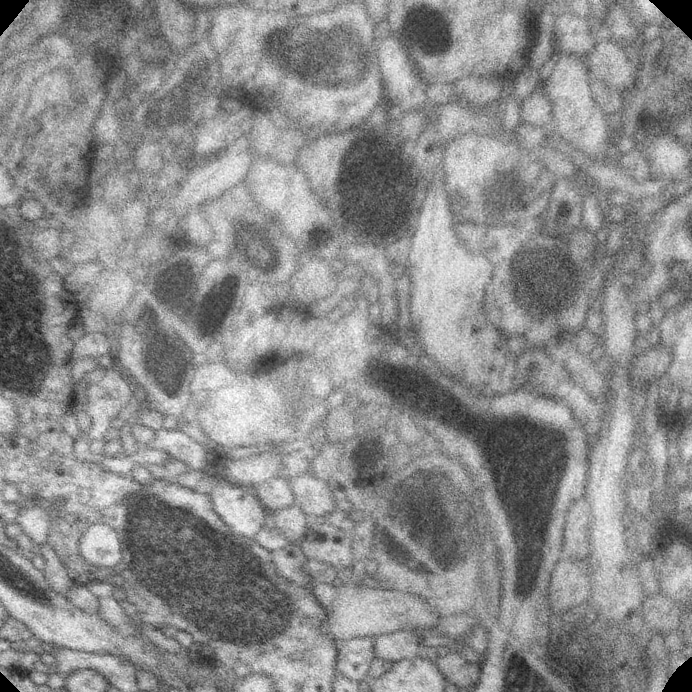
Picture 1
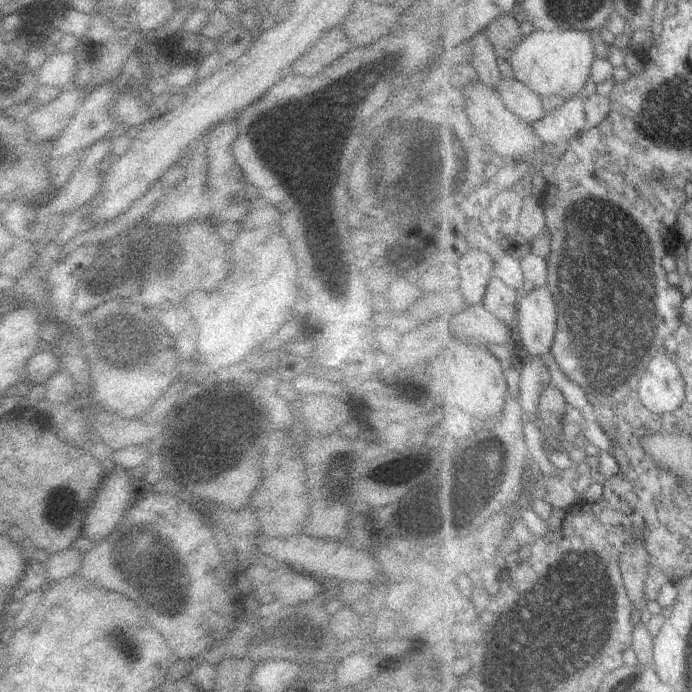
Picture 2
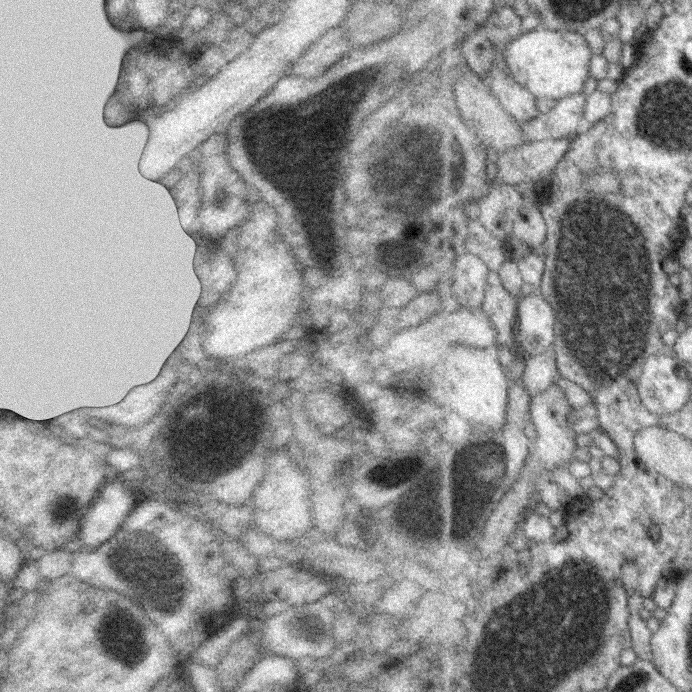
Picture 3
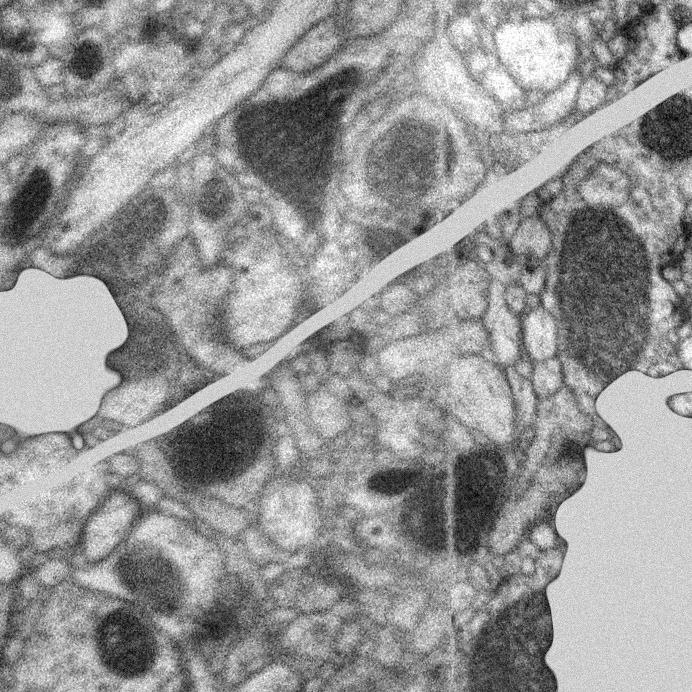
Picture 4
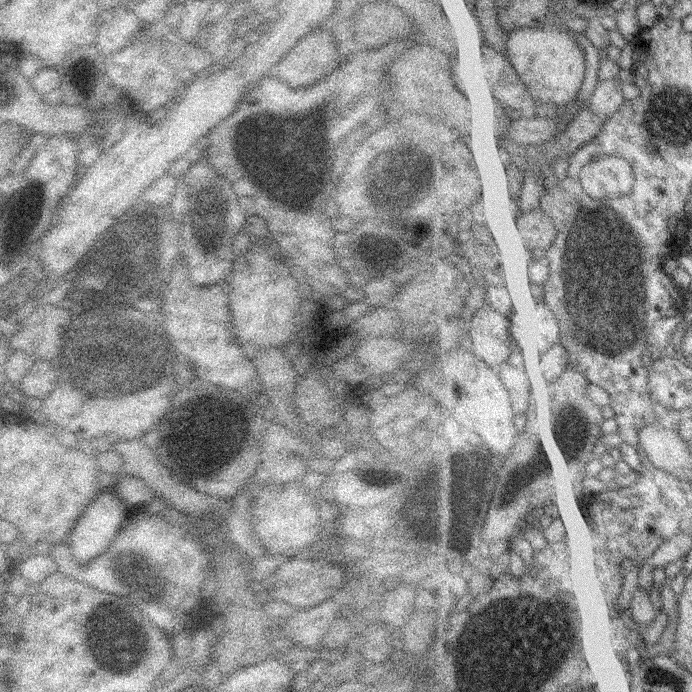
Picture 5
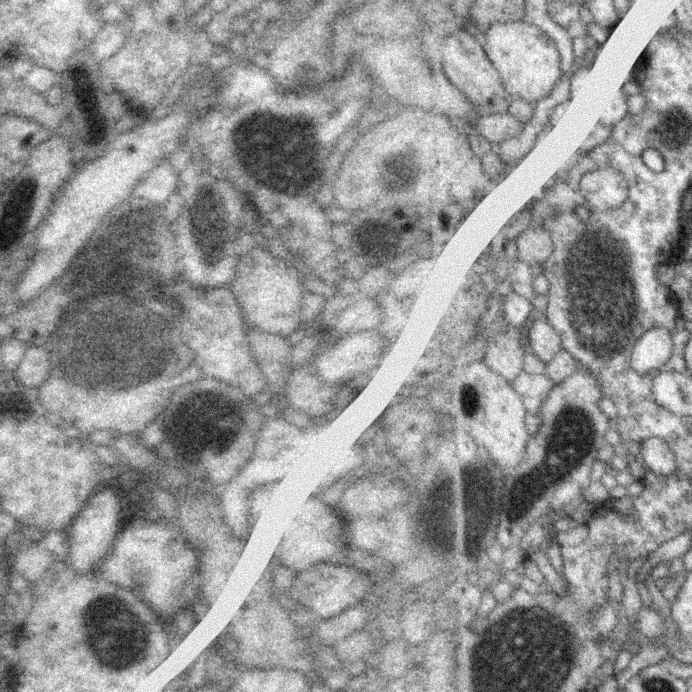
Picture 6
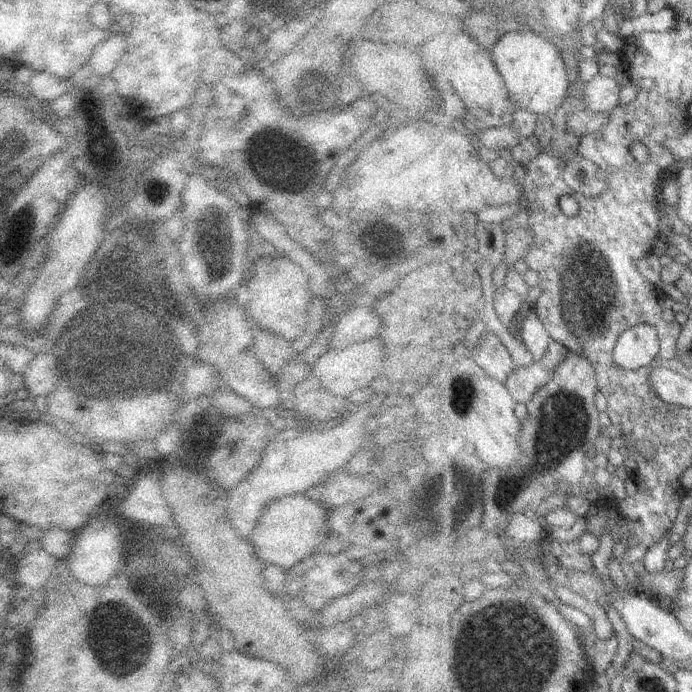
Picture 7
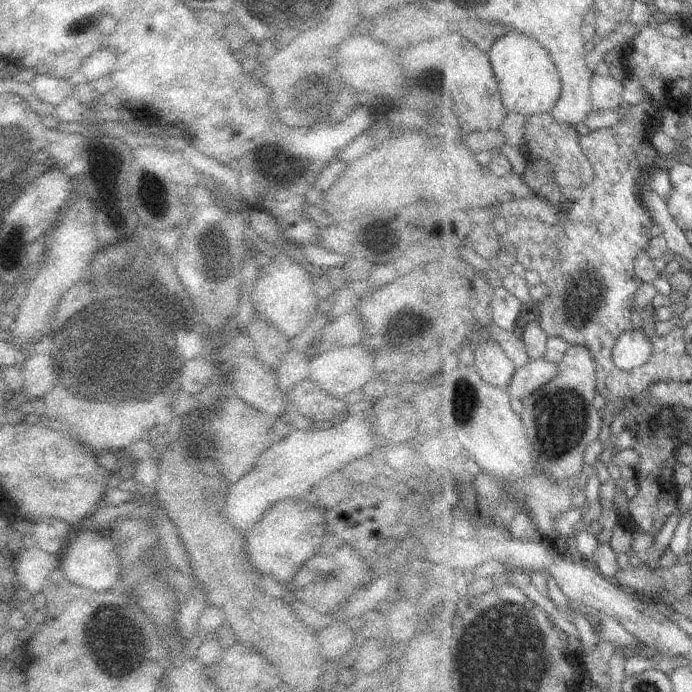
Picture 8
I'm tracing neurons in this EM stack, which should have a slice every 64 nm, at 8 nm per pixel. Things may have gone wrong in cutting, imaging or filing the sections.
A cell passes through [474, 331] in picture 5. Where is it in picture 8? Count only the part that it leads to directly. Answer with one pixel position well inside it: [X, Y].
[496, 368]

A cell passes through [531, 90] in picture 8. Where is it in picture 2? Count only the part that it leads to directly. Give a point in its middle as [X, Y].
[555, 63]

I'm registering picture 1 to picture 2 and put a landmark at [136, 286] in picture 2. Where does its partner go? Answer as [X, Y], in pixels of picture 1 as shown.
[534, 235]

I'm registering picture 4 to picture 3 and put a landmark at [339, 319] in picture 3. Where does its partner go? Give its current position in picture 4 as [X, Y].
[343, 325]

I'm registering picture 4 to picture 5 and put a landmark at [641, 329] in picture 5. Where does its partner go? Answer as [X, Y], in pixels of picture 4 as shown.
[638, 339]

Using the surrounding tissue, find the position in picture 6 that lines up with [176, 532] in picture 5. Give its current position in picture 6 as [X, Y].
[174, 523]

